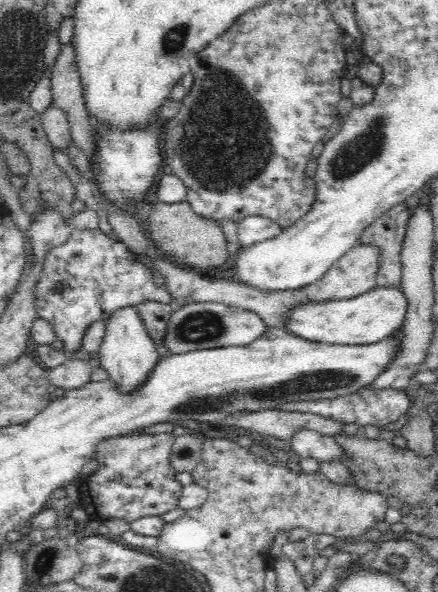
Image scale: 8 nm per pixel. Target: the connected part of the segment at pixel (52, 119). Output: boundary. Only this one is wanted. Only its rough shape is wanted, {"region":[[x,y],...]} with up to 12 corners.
{"region":[[50,102],[41,117],[52,151],[72,143],[68,115]]}

